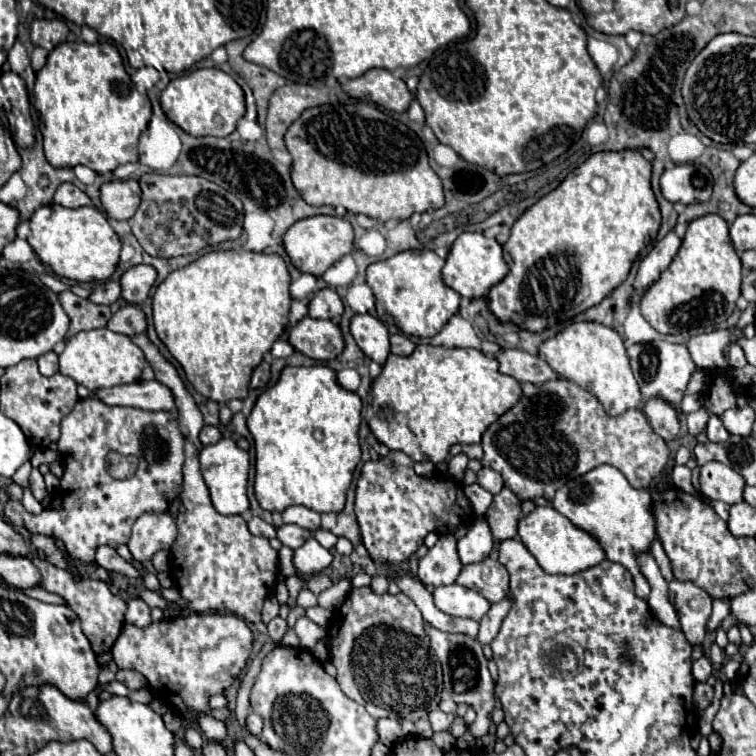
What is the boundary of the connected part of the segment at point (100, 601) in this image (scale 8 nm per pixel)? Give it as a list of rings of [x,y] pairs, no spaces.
[[[33,558],[33,564],[41,572],[41,588],[45,588],[47,592],[59,594],[67,602],[67,606],[79,616],[79,620],[83,624],[83,634],[89,638],[89,642],[93,646],[93,652],[95,654],[109,652],[113,648],[113,642],[121,634],[121,628],[123,628],[121,624],[125,620],[127,602],[121,596],[113,594],[105,582],[83,580],[83,578],[75,580],[67,570],[55,568],[53,564],[49,564],[45,560],[39,560],[39,558]]]

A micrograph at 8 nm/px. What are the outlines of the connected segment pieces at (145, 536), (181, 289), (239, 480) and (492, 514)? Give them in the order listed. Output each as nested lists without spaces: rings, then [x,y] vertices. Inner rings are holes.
[[[143,514],[133,526],[127,546],[137,562],[147,564],[155,552],[169,548],[175,536],[175,520],[169,514]]]
[[[209,252],[199,260],[173,270],[153,294],[153,326],[159,340],[171,356],[183,366],[193,388],[209,400],[227,402],[231,398],[247,398],[253,370],[261,364],[263,354],[283,334],[289,322],[289,272],[277,254],[255,252]]]
[[[223,438],[217,444],[203,446],[201,454],[201,474],[211,492],[211,500],[221,514],[243,514],[249,508],[247,500],[247,474],[249,474],[249,454],[241,450],[231,438]]]
[[[503,488],[493,498],[493,504],[489,506],[489,510],[485,512],[485,520],[489,522],[497,542],[517,536],[519,518],[521,518],[521,500],[509,488]]]

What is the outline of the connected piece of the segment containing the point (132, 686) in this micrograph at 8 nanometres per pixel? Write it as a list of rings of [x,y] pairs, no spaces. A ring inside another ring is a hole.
[[[119,670],[117,672],[117,680],[123,682],[129,690],[137,690],[137,688],[141,688],[141,686],[147,684],[145,676],[139,674],[139,672],[135,672],[135,670]]]

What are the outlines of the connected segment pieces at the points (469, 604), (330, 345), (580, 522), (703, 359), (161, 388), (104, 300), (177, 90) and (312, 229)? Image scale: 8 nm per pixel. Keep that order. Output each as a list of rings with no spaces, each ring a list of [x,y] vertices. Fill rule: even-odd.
[[[459,584],[435,588],[433,598],[435,598],[435,606],[441,612],[445,612],[449,616],[459,616],[459,618],[481,620],[487,614],[487,610],[491,608],[489,600],[485,600],[475,590],[469,590]]]
[[[305,316],[289,332],[289,342],[297,352],[321,362],[337,358],[345,348],[343,334],[337,324],[333,324],[331,320],[315,320],[309,316]]]
[[[603,464],[561,486],[551,504],[557,512],[569,518],[573,526],[597,538],[601,548],[605,550],[607,560],[623,564],[633,574],[635,592],[639,598],[649,596],[649,584],[637,566],[637,556],[649,552],[651,544],[657,538],[657,524],[651,512],[649,490],[633,488],[621,470]]]
[[[749,324],[745,326],[745,330],[713,330],[707,334],[697,334],[687,342],[687,348],[691,352],[693,362],[697,364],[697,368],[707,370],[707,372],[723,372],[727,370],[725,364],[725,348],[729,346],[729,340],[735,338],[739,340],[741,336],[753,336],[755,334],[755,326]]]
[[[137,380],[113,388],[101,388],[93,392],[93,396],[113,406],[133,406],[141,410],[171,410],[171,412],[177,410],[173,402],[173,392],[157,380],[153,382]]]
[[[107,280],[103,284],[97,284],[89,300],[95,304],[113,304],[119,296],[121,296],[121,284],[117,280]]]
[[[199,68],[173,78],[159,96],[165,116],[181,130],[193,136],[229,136],[237,120],[245,114],[245,96],[241,86],[219,68]]]
[[[337,216],[303,218],[283,234],[283,248],[299,272],[321,276],[329,266],[353,250],[353,228],[345,218]]]

